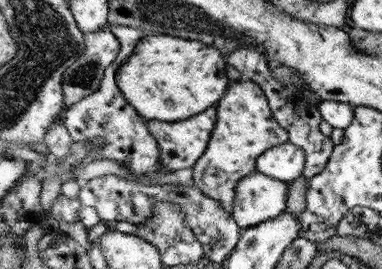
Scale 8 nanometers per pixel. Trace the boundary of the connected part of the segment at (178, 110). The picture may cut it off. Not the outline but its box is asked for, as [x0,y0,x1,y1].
[115,35,228,123]

